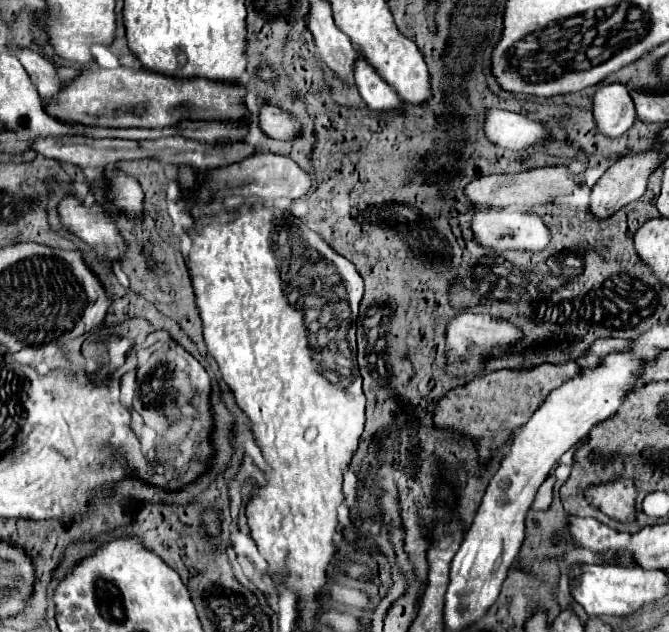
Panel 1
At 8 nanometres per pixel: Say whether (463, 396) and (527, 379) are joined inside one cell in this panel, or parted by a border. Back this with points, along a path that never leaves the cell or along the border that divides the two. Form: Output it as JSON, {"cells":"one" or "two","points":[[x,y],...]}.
{"cells":"one","points":[[500,408]]}

